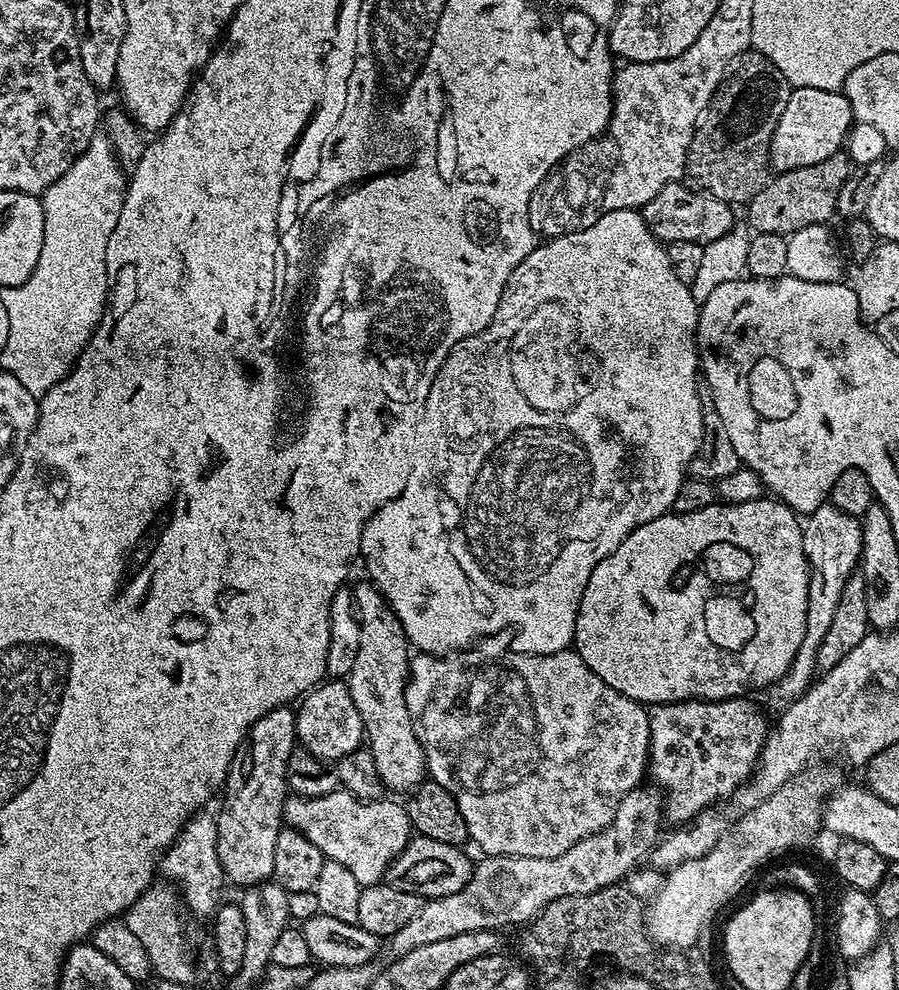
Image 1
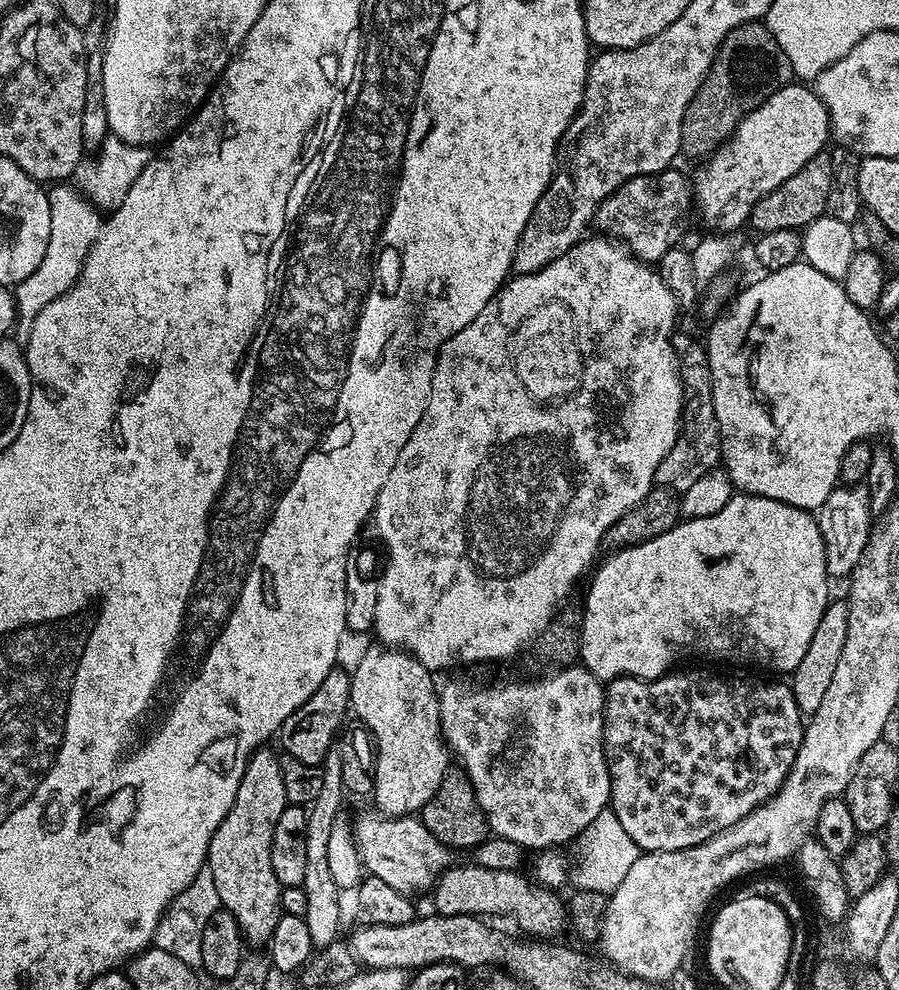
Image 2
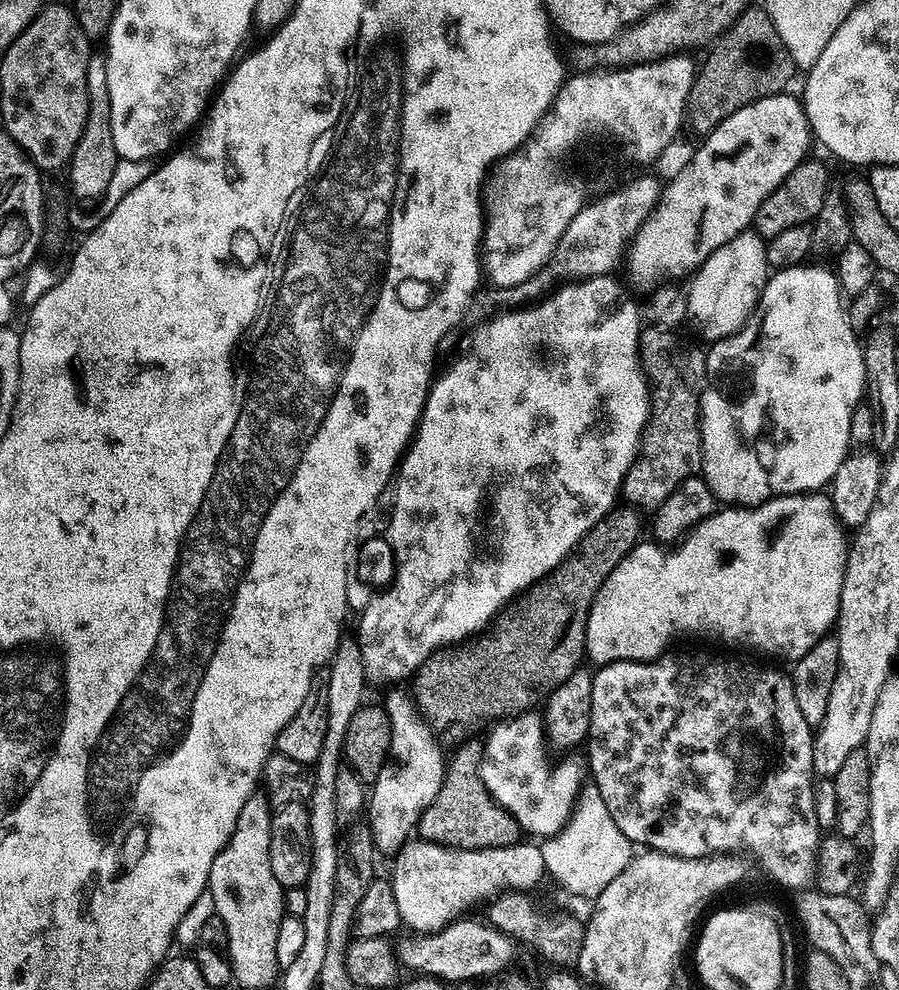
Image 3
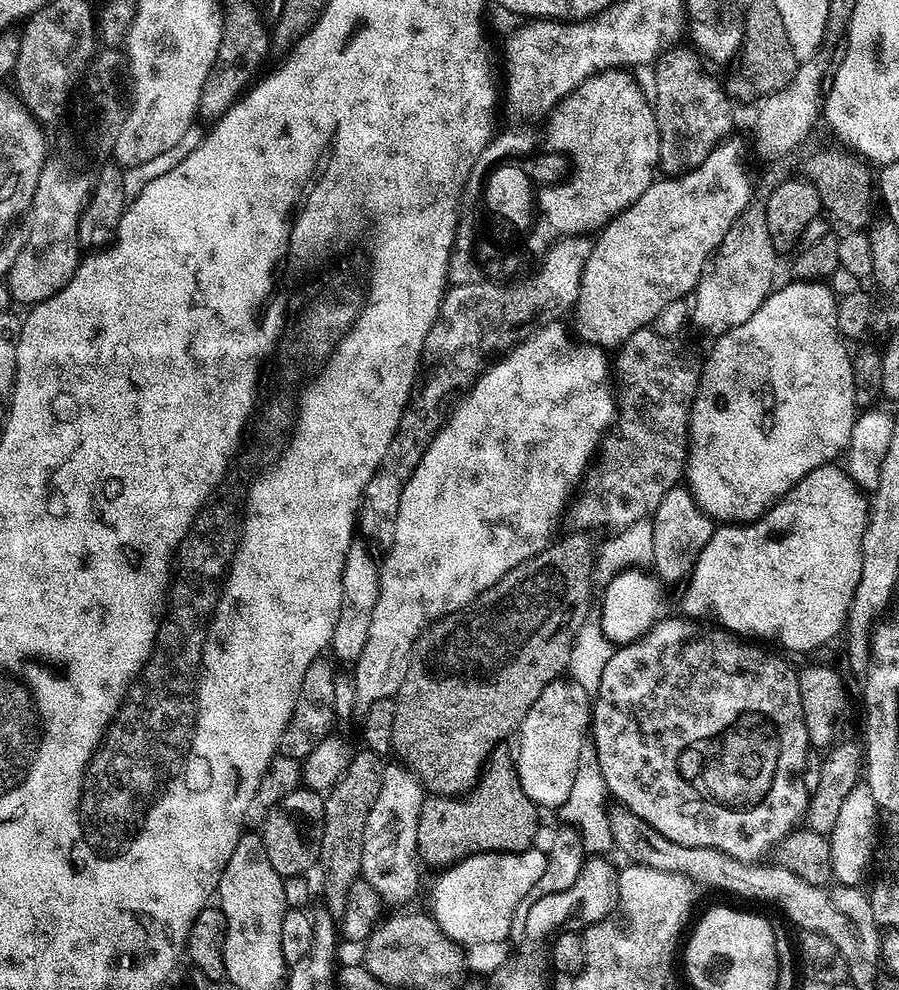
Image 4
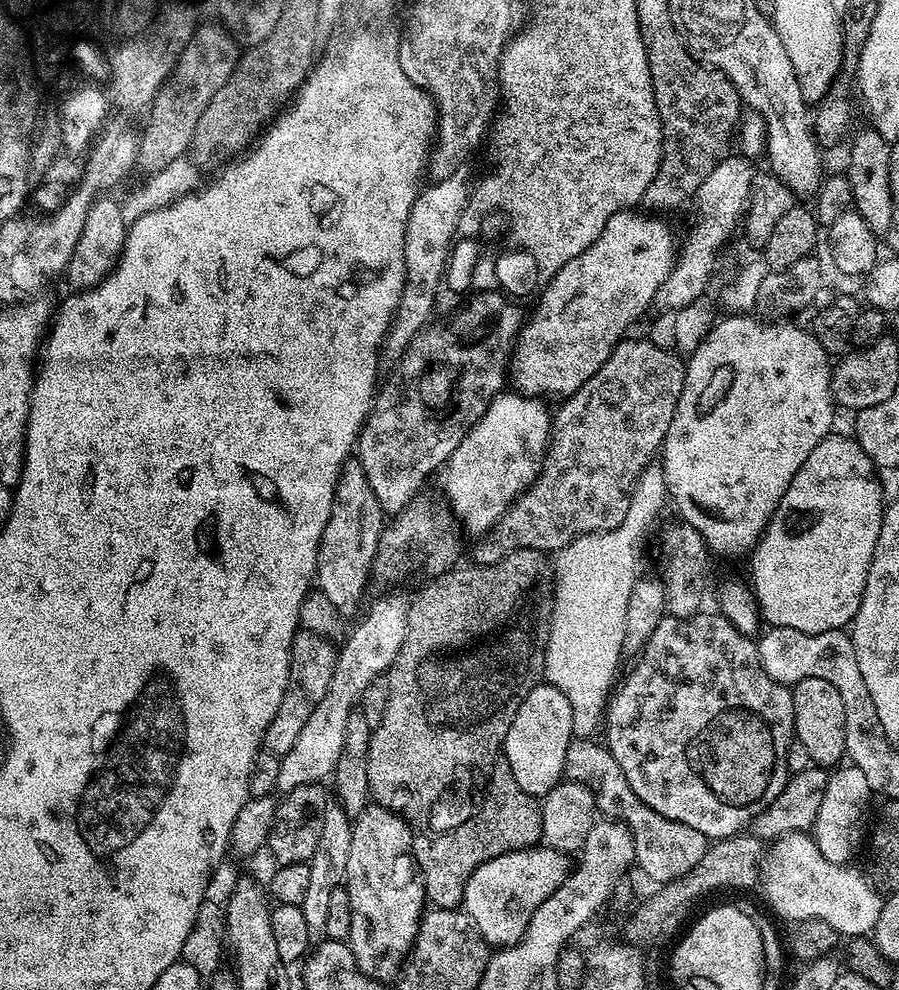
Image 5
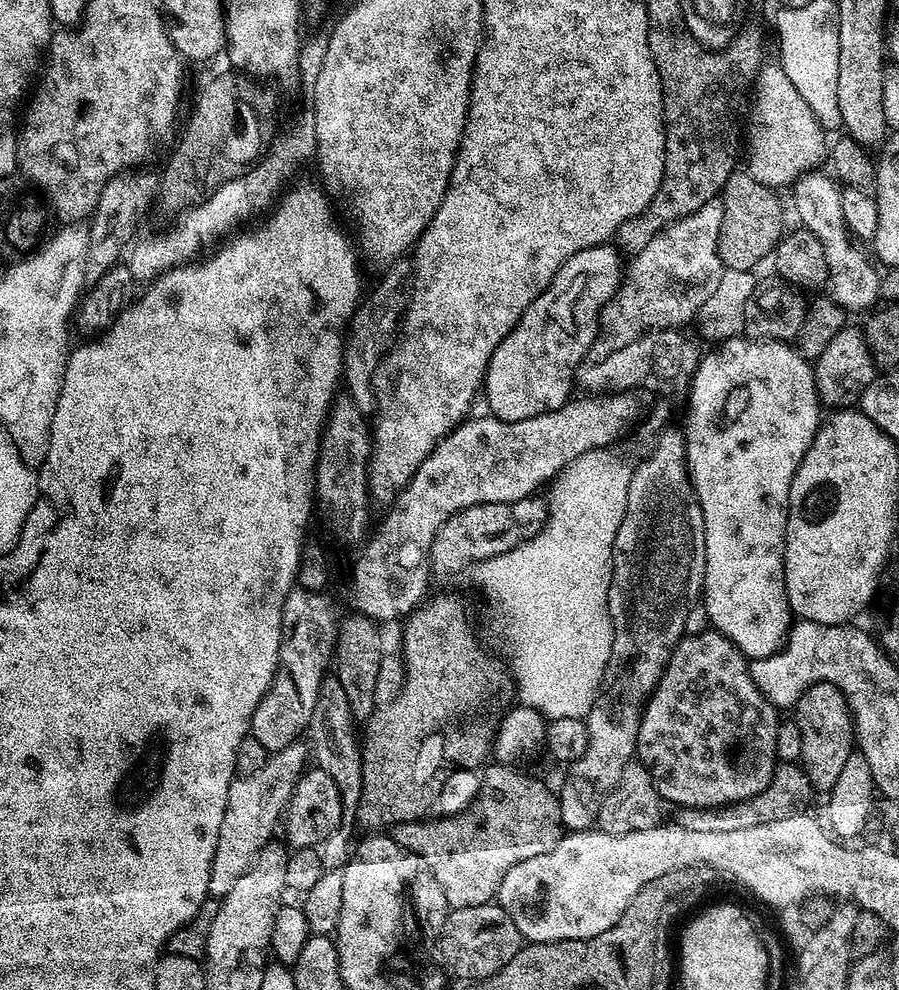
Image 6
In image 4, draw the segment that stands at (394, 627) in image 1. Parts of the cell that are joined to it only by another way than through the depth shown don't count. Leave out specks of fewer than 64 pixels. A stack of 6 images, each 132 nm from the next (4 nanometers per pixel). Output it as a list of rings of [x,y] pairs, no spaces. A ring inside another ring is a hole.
[[[392,762],[385,767],[381,789],[370,808],[366,818],[365,841],[362,842],[362,862],[360,876],[374,888],[377,895],[385,905],[404,904],[416,892],[420,884],[420,868],[418,863],[418,814],[422,810],[422,802],[426,795],[426,789],[403,764]]]

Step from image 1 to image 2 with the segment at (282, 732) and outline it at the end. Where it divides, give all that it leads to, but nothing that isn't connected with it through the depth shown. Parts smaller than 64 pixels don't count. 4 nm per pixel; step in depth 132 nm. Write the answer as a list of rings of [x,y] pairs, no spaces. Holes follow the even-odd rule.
[[[261,746],[256,753],[248,759],[246,774],[238,786],[238,794],[234,798],[234,806],[230,814],[218,826],[214,838],[208,847],[206,867],[213,871],[214,883],[217,886],[218,898],[223,911],[234,914],[240,931],[247,943],[267,945],[268,939],[274,934],[274,926],[282,914],[280,911],[280,889],[282,885],[278,878],[274,878],[274,870],[270,862],[270,850],[274,838],[274,826],[278,818],[282,818],[282,810],[289,807],[286,798],[286,786],[282,786],[282,770],[280,769],[280,756],[271,752],[271,747]]]

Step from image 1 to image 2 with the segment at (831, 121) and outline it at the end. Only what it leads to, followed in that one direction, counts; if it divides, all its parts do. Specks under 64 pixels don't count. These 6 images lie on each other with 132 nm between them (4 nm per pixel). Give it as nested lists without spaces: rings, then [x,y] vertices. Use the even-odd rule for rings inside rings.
[[[793,82],[772,94],[766,102],[762,102],[760,108],[754,109],[749,116],[744,118],[743,122],[736,127],[736,133],[734,133],[731,140],[728,140],[717,152],[713,152],[711,156],[707,157],[706,163],[700,166],[705,166],[705,168],[700,168],[696,172],[696,180],[694,176],[694,200],[698,205],[698,212],[700,208],[701,218],[709,224],[709,229],[721,234],[732,234],[736,232],[735,228],[740,228],[743,224],[747,225],[752,219],[752,207],[762,198],[766,198],[766,194],[770,194],[770,190],[778,190],[778,186],[782,186],[782,182],[786,182],[786,178],[798,174],[798,170],[802,170],[802,166],[806,166],[806,162],[810,162],[810,158],[814,158],[819,152],[825,151],[826,145],[824,143],[830,140],[832,131],[831,118],[828,116],[827,108],[822,102],[822,98],[807,83]]]

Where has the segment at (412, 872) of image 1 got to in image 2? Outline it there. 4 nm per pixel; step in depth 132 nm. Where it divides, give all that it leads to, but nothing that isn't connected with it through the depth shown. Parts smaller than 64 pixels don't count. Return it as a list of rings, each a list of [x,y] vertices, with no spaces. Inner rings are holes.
[[[469,862],[461,868],[449,866],[440,873],[434,887],[431,889],[432,904],[437,913],[441,916],[474,916],[477,918],[488,918],[484,916],[509,916],[518,927],[521,933],[527,934],[532,938],[560,938],[570,924],[568,914],[568,904],[560,901],[555,891],[545,888],[531,879],[519,876],[519,871],[507,868],[506,870],[494,870],[484,868],[481,864]]]

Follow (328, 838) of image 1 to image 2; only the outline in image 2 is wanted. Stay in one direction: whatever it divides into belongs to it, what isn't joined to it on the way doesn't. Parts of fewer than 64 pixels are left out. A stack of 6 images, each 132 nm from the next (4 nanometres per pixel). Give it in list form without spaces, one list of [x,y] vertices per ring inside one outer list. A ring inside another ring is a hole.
[[[360,816],[354,820],[356,849],[364,863],[367,875],[382,878],[382,882],[394,886],[394,890],[405,894],[417,894],[425,888],[431,889],[439,875],[449,867],[449,849],[445,848],[430,830],[426,830],[423,819],[410,816]]]

